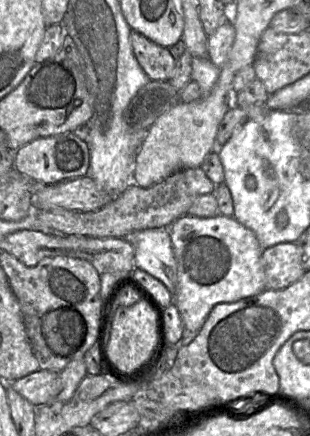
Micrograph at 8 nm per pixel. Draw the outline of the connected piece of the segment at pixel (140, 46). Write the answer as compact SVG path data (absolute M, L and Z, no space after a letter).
M134 30L130 41L138 63L151 80L168 81L173 76L176 61L170 47L160 46Z

